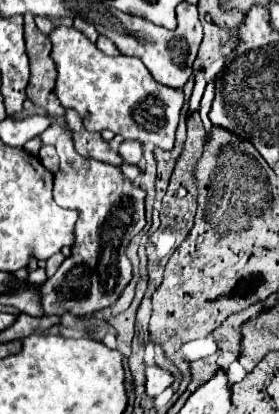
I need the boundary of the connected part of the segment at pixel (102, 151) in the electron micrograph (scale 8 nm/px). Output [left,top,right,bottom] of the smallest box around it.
[64,110,124,166]

